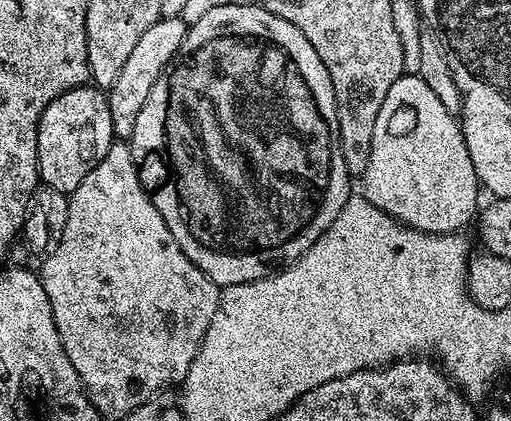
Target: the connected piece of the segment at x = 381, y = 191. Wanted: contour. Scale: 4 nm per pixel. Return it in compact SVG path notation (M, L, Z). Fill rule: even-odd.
M405 73L404 77L394 80L390 84L390 92L386 92L386 100L382 100L382 108L378 108L378 120L374 120L374 148L370 148L370 164L366 164L366 172L362 176L364 190L362 197L382 214L389 214L395 221L401 222L404 226L409 226L412 230L418 230L421 234L446 234L455 235L456 230L460 230L468 221L475 219L478 214L478 205L476 206L476 197L482 194L480 182L476 179L474 164L470 164L470 152L466 152L466 142L464 133L460 131L460 123L450 112L446 110L445 105L441 103L434 91L428 84L415 74Z

